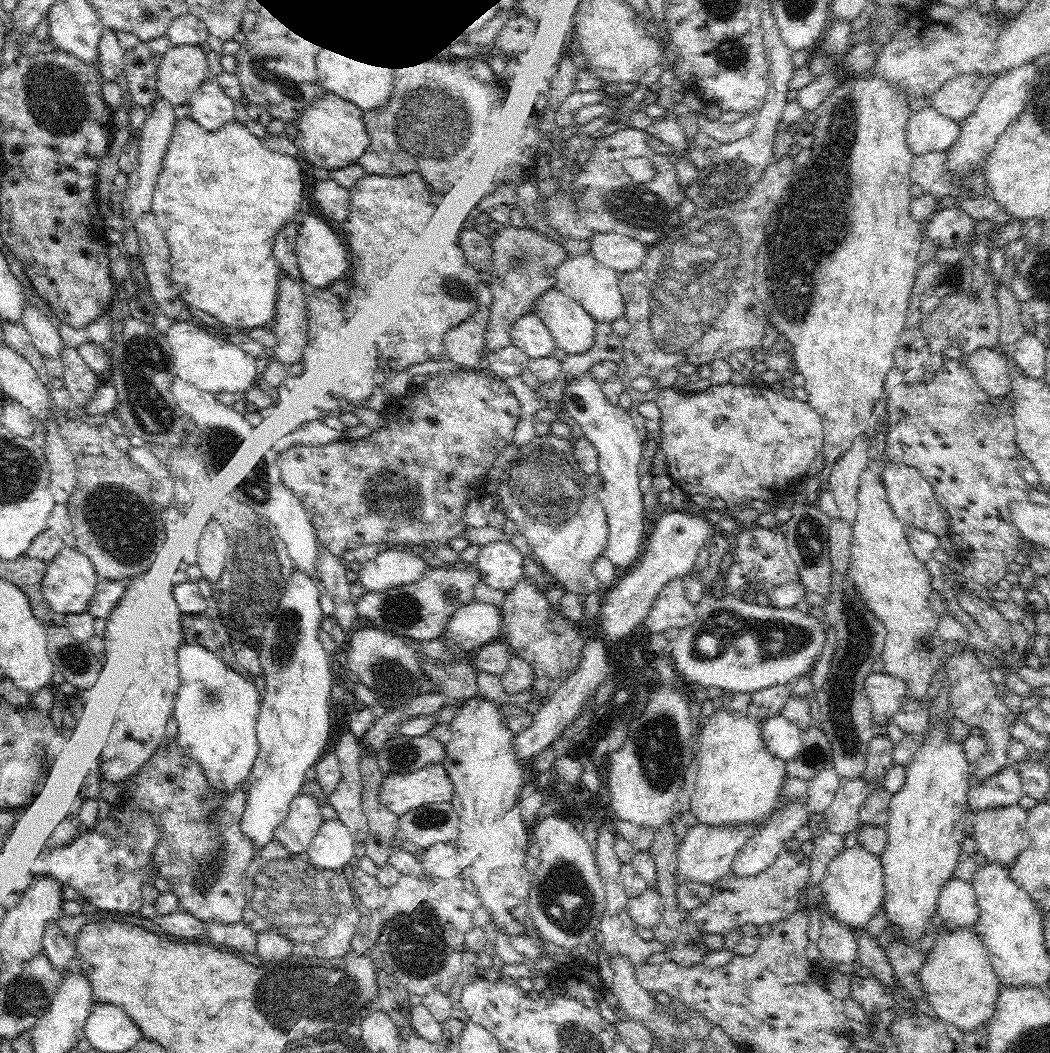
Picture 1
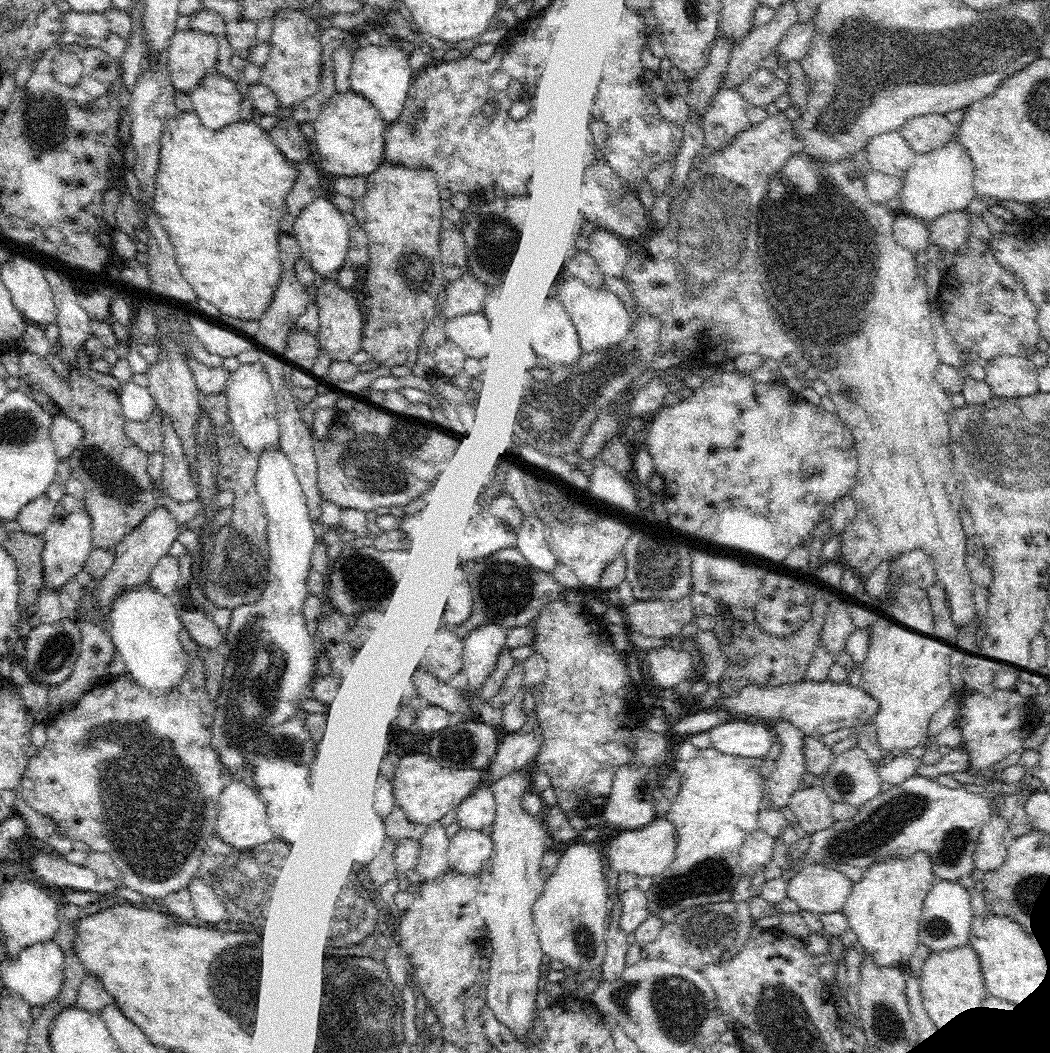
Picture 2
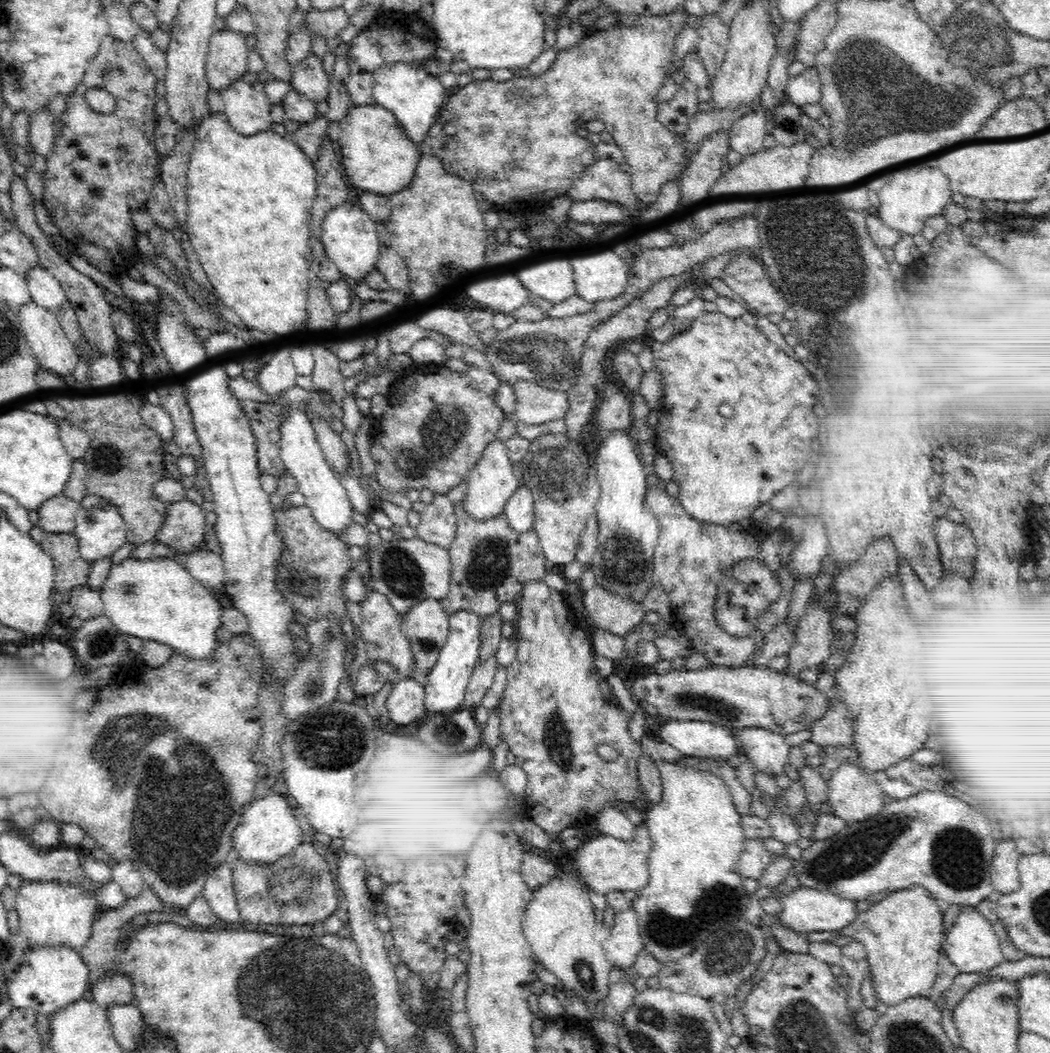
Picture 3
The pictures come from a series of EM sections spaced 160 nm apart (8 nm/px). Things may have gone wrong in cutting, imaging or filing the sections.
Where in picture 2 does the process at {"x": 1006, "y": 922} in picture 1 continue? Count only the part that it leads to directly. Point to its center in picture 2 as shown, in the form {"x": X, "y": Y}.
{"x": 1013, "y": 968}

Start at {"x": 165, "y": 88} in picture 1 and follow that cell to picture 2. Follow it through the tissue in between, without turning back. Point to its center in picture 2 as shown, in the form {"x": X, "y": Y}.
{"x": 194, "y": 54}

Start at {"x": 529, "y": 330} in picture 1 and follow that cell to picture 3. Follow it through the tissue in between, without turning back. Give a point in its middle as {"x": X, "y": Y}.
{"x": 496, "y": 286}

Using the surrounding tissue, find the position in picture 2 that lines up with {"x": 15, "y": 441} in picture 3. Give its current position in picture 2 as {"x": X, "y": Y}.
{"x": 0, "y": 430}

